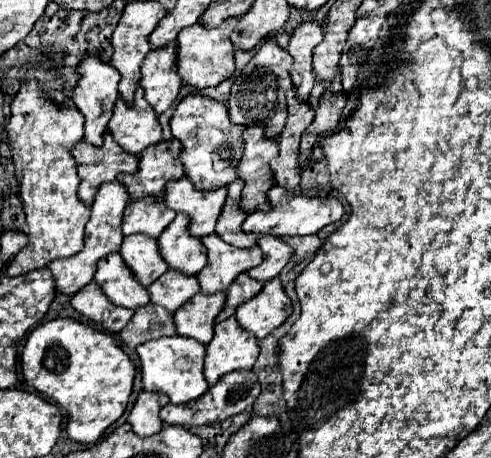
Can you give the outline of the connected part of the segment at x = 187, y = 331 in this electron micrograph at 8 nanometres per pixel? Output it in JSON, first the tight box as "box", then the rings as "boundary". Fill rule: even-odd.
{"box":[174,292,226,344],"boundary":[[[200,292],[194,298],[190,298],[184,306],[180,306],[174,312],[178,334],[208,344],[214,336],[214,320],[222,310],[224,300],[226,300],[224,292],[216,292],[216,296],[204,296]]]}

